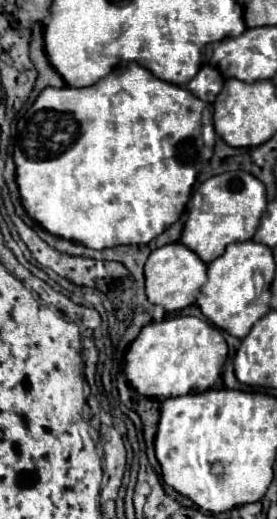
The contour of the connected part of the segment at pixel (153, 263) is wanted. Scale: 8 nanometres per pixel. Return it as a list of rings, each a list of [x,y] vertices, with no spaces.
[[[171,243],[155,249],[145,263],[147,299],[153,305],[161,305],[165,311],[179,311],[187,305],[193,305],[205,281],[207,281],[207,265],[181,243]]]

